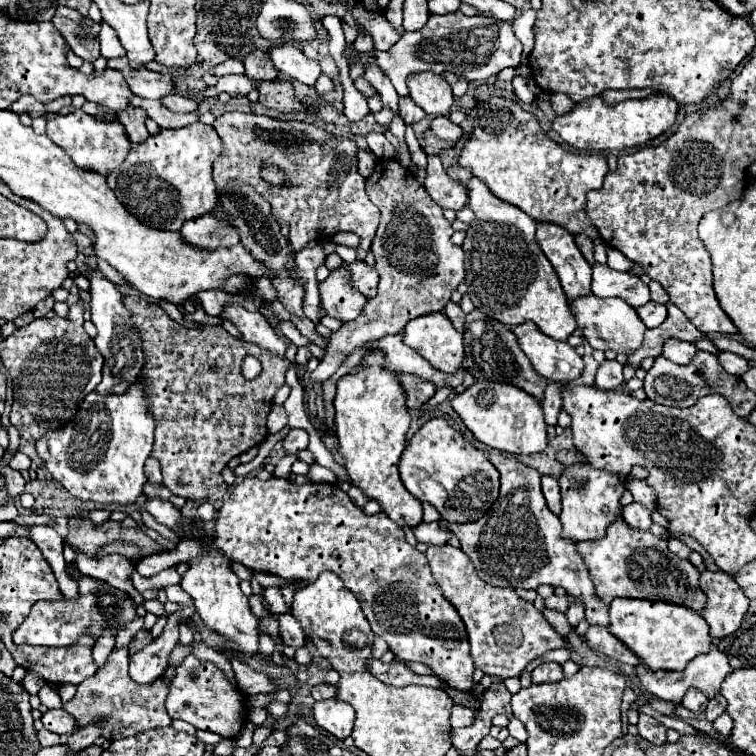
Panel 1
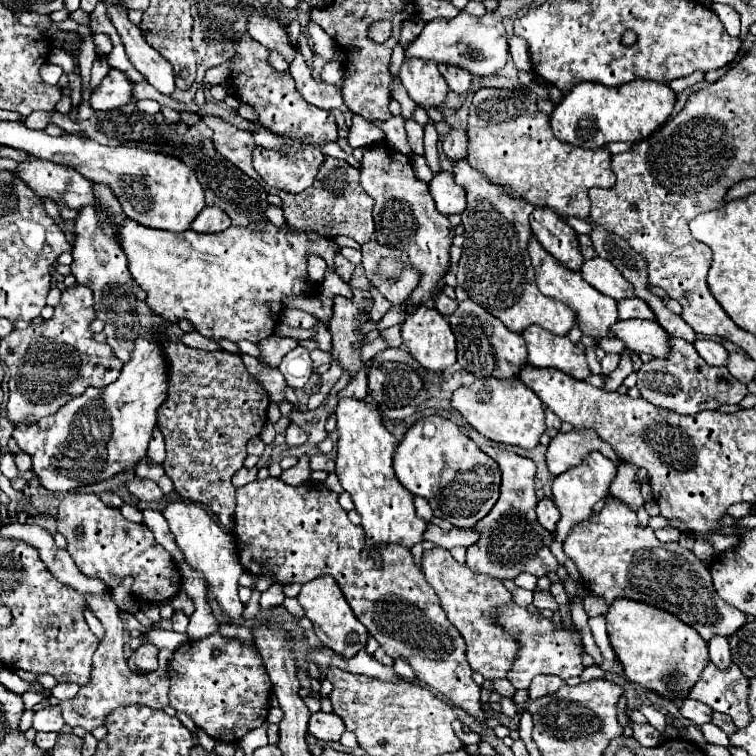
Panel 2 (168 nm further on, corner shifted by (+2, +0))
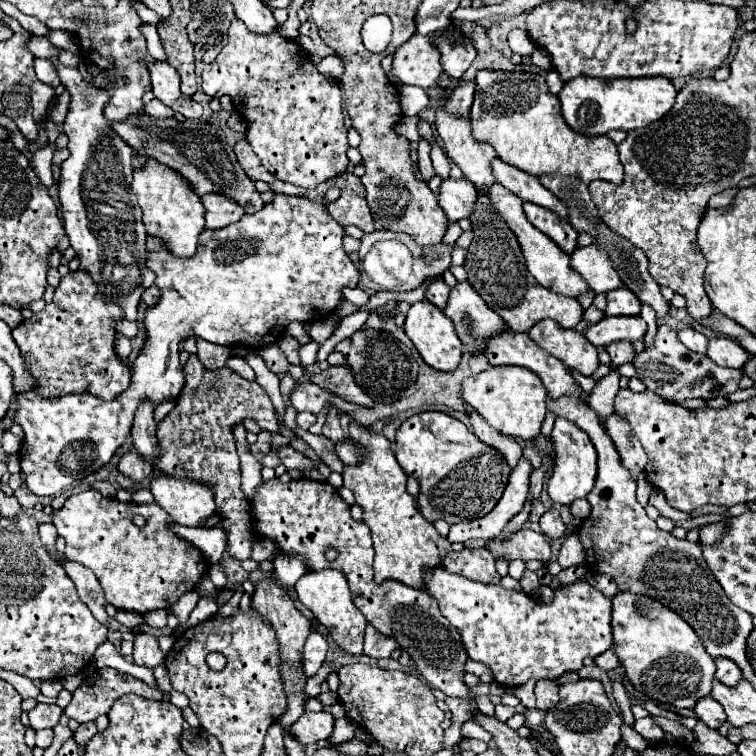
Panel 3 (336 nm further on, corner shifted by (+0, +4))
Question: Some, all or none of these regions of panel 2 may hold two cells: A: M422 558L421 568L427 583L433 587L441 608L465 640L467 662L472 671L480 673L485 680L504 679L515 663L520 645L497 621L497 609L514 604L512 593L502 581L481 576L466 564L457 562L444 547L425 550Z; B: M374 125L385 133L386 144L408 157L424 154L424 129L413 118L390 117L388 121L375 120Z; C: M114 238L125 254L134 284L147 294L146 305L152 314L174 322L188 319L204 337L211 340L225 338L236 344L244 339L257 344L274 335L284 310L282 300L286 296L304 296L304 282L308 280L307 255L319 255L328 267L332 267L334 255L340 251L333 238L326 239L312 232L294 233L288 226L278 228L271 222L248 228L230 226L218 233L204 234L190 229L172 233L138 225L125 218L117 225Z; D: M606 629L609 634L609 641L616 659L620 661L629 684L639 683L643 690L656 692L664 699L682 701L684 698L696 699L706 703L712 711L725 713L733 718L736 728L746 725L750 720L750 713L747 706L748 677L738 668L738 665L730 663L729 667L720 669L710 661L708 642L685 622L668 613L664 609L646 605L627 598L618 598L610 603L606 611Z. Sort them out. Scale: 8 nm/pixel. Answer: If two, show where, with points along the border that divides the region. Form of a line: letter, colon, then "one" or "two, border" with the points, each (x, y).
A: one
B: two, border (404, 118), (404, 131), (412, 153)
C: one
D: two, border (709, 660), (688, 689), (686, 697)

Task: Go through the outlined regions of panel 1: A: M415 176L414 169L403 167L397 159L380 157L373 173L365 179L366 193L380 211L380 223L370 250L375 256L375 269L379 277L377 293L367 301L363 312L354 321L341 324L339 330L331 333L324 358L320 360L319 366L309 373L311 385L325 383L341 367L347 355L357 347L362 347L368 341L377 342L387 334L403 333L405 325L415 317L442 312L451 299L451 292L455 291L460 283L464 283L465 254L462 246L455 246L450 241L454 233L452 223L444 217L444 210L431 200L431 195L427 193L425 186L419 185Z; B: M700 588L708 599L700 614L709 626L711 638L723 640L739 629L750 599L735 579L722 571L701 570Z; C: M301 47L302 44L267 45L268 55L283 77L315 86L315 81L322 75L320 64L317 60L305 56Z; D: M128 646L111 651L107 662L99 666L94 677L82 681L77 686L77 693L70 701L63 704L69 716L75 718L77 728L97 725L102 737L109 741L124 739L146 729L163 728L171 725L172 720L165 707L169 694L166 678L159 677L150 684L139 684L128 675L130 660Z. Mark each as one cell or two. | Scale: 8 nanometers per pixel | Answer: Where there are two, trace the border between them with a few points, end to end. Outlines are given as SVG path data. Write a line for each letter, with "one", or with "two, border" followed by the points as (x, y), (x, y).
A: one
B: one
C: one
D: one

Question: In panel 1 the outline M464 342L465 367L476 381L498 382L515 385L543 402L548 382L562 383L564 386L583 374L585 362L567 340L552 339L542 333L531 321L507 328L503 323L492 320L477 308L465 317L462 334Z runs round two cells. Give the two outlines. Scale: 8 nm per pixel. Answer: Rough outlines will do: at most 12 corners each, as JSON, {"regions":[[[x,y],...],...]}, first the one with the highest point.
{"regions":[[[477,308],[465,317],[465,367],[543,402],[548,381],[512,328]],[[531,321],[512,330],[548,382],[566,386],[585,362],[567,340]]]}

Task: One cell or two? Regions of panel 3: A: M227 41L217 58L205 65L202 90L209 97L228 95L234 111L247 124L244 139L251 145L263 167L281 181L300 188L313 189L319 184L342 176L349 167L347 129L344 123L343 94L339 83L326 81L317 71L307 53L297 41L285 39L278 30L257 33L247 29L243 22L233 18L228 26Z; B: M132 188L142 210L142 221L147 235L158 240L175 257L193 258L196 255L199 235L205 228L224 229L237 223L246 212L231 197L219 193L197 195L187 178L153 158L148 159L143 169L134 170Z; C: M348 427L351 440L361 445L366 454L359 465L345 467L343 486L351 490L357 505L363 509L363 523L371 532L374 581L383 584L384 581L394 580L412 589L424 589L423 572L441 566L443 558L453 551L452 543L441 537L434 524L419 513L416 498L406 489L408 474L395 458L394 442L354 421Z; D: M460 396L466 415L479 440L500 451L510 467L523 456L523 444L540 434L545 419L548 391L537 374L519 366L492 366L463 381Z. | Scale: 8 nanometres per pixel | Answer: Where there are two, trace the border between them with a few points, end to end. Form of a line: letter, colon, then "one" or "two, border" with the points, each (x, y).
A: one
B: two, border (200, 196), (204, 225), (206, 227)
C: one
D: two, border (465, 406), (471, 406), (493, 428), (513, 436), (523, 443)

